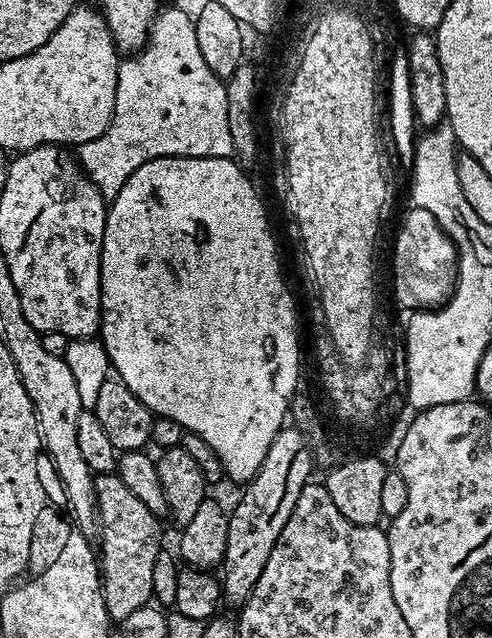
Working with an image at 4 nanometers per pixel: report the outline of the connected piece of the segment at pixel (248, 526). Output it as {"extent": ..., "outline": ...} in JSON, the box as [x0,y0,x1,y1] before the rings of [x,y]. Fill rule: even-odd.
{"extent":[221,427,313,607],"outline":[[[284,427],[273,439],[269,447],[269,455],[265,455],[265,463],[257,471],[252,481],[246,482],[243,494],[230,510],[227,518],[229,535],[225,555],[221,562],[221,597],[224,602],[241,607],[253,595],[253,587],[257,587],[257,579],[261,579],[261,571],[265,571],[265,563],[269,563],[269,555],[273,555],[273,547],[285,527],[289,523],[289,515],[293,515],[293,507],[297,507],[297,495],[312,480],[313,454],[308,440],[301,431],[294,427]]]}

